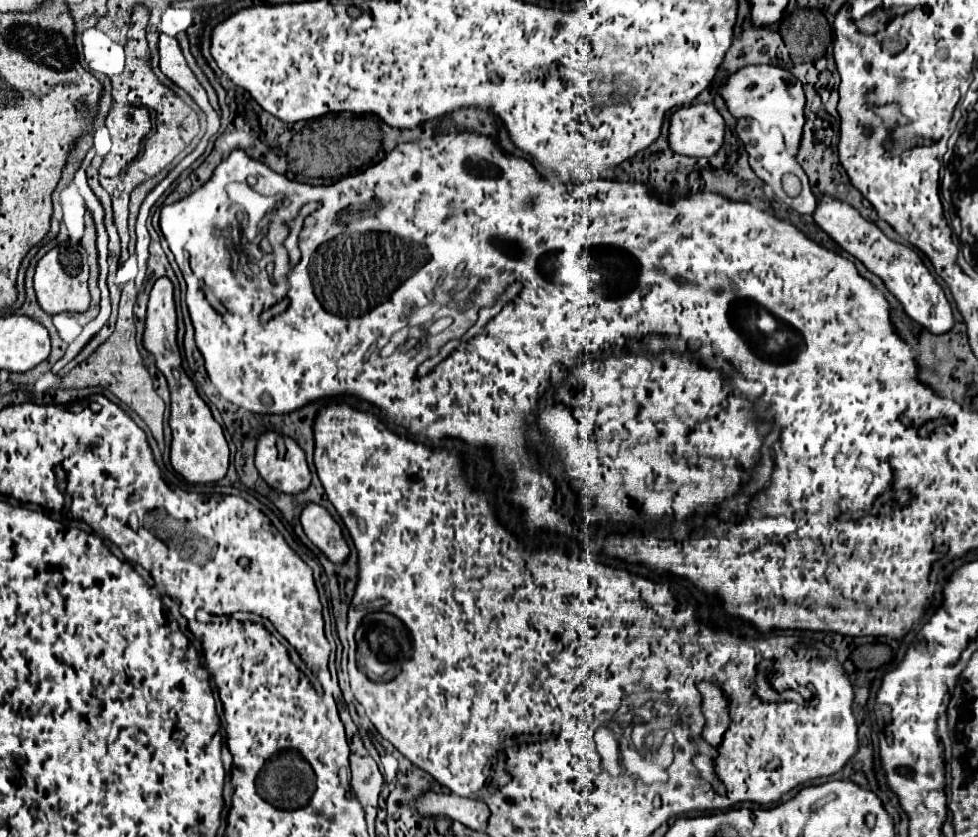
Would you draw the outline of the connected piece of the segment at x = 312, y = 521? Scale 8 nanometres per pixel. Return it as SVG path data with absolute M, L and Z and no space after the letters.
M306 503L300 515L300 523L308 539L334 563L342 563L350 549L344 541L340 525L332 519L332 515L316 503Z

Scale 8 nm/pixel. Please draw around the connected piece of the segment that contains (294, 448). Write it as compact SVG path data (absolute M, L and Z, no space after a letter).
M266 431L258 437L256 469L262 479L284 493L300 493L310 485L310 469L300 445L286 435Z

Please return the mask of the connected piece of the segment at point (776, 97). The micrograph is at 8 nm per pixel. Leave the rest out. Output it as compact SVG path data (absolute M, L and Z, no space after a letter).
M748 65L740 71L732 73L722 89L722 97L728 105L728 111L736 119L756 119L764 131L770 131L772 127L778 127L784 135L786 151L790 155L798 155L800 143L802 143L802 127L806 123L804 107L806 97L802 83L786 69L774 67L774 65Z

